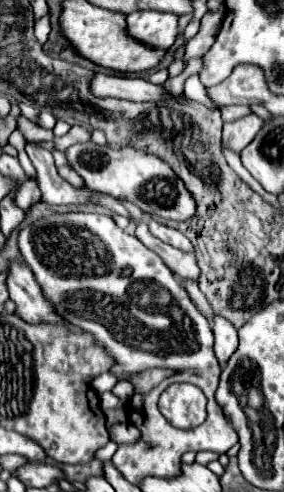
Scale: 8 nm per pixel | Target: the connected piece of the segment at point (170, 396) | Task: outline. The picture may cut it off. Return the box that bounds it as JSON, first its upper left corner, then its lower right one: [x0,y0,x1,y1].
[158,384,206,428]

